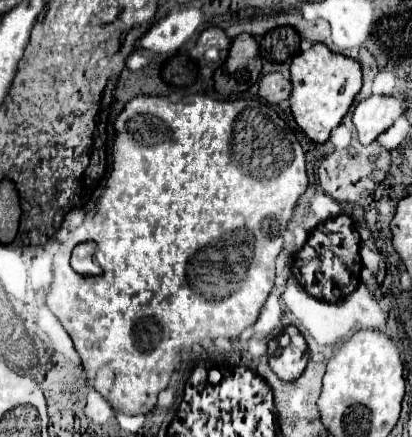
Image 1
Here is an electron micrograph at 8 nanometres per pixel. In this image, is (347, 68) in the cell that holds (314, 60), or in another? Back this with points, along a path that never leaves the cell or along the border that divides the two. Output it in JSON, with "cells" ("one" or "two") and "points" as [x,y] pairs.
{"cells":"one","points":[[329,69]]}

